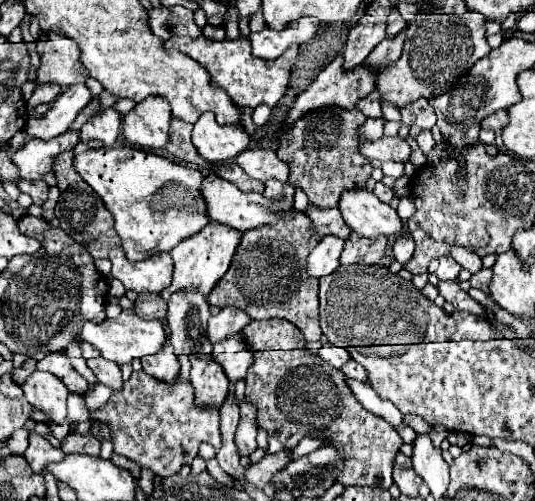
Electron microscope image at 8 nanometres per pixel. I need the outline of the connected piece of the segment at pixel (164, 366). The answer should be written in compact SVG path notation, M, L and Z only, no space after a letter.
M169 341L165 343L165 349L161 349L161 353L143 357L141 363L143 363L143 371L151 377L157 377L159 381L173 381L179 373L179 361Z

